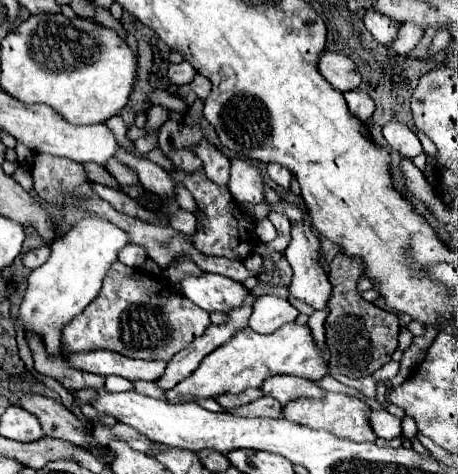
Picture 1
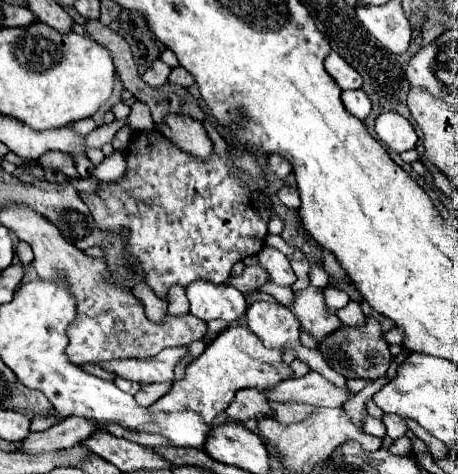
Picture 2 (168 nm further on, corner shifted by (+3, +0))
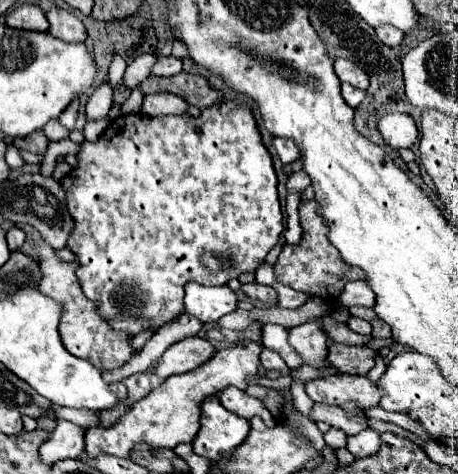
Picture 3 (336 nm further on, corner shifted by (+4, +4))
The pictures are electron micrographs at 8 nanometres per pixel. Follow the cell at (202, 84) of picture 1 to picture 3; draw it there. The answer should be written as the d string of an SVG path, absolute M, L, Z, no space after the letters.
M172 56L158 58L158 62L152 68L152 74L154 76L174 76L178 72L182 72L182 60L172 58Z

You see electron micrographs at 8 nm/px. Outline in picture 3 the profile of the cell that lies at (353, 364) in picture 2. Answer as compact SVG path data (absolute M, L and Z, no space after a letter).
M330 342L328 364L344 374L368 374L376 366L378 352L368 346L346 346L340 342Z

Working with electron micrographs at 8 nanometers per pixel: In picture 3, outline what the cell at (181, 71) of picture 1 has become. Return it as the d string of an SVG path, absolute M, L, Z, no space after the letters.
M142 54L138 56L124 74L124 86L128 88L136 88L140 82L144 82L150 74L152 74L152 66L156 64L156 56L154 54Z

